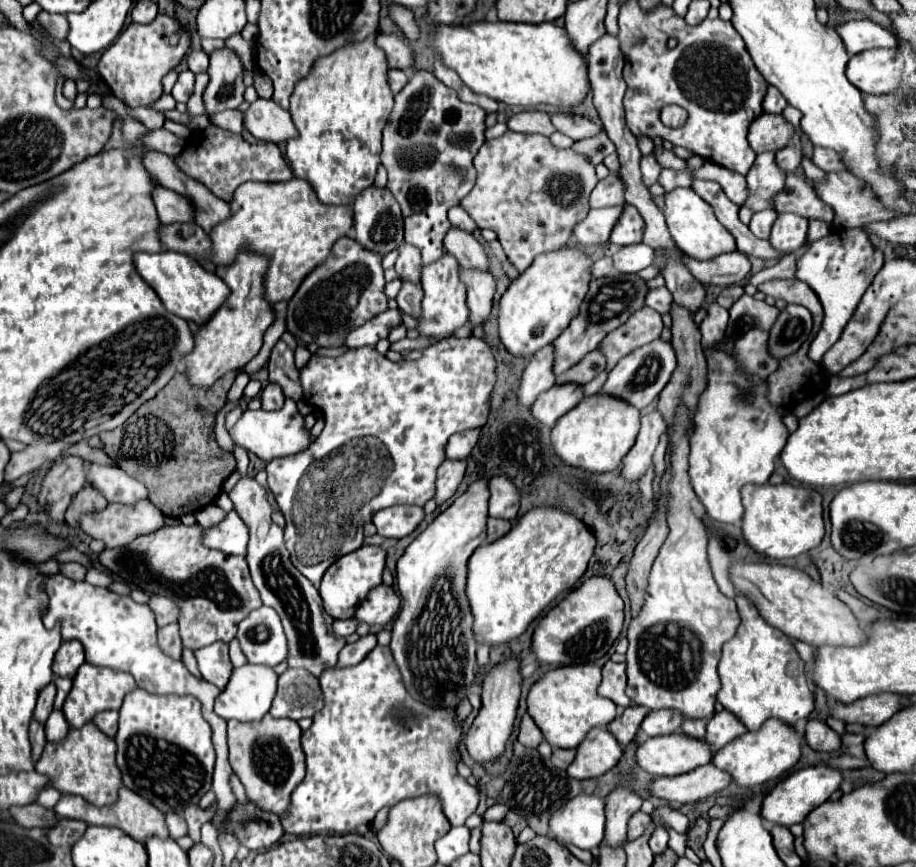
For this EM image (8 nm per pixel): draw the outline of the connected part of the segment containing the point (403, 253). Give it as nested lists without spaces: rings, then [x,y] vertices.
[[[402,243],[398,247],[398,251],[400,251],[400,255],[396,259],[394,269],[406,281],[414,281],[414,283],[420,281],[420,271],[418,271],[418,267],[420,267],[420,253],[418,253],[418,249],[414,249],[414,245],[410,245],[410,243]]]

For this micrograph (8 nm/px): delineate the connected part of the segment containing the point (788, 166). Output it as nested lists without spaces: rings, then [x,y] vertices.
[[[788,145],[788,147],[784,147],[784,149],[780,149],[780,151],[776,153],[776,165],[778,165],[786,175],[794,173],[794,171],[800,167],[800,159],[802,159],[800,151],[794,149],[792,145]]]

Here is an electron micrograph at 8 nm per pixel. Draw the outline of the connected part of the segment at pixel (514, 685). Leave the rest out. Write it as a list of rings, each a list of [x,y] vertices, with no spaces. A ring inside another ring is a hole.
[[[516,659],[500,663],[488,671],[488,675],[484,679],[484,689],[482,689],[482,707],[480,707],[474,723],[470,725],[470,729],[464,735],[464,745],[476,763],[480,763],[480,765],[492,763],[506,751],[506,743],[512,735],[514,721],[516,721],[516,709],[518,709],[518,701],[520,701],[520,685],[522,685],[522,679],[518,673]]]

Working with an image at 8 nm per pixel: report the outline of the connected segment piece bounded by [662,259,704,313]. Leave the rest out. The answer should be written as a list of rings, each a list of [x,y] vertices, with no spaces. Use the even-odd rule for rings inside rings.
[[[676,259],[668,261],[668,265],[662,271],[662,277],[666,279],[666,287],[674,295],[674,301],[688,307],[692,313],[704,305],[704,287],[700,281],[696,281],[684,265],[674,265]]]

